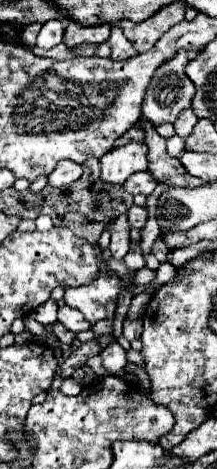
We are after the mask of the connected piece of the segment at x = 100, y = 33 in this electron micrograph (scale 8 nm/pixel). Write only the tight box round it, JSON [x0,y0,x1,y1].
[63,21,111,47]

